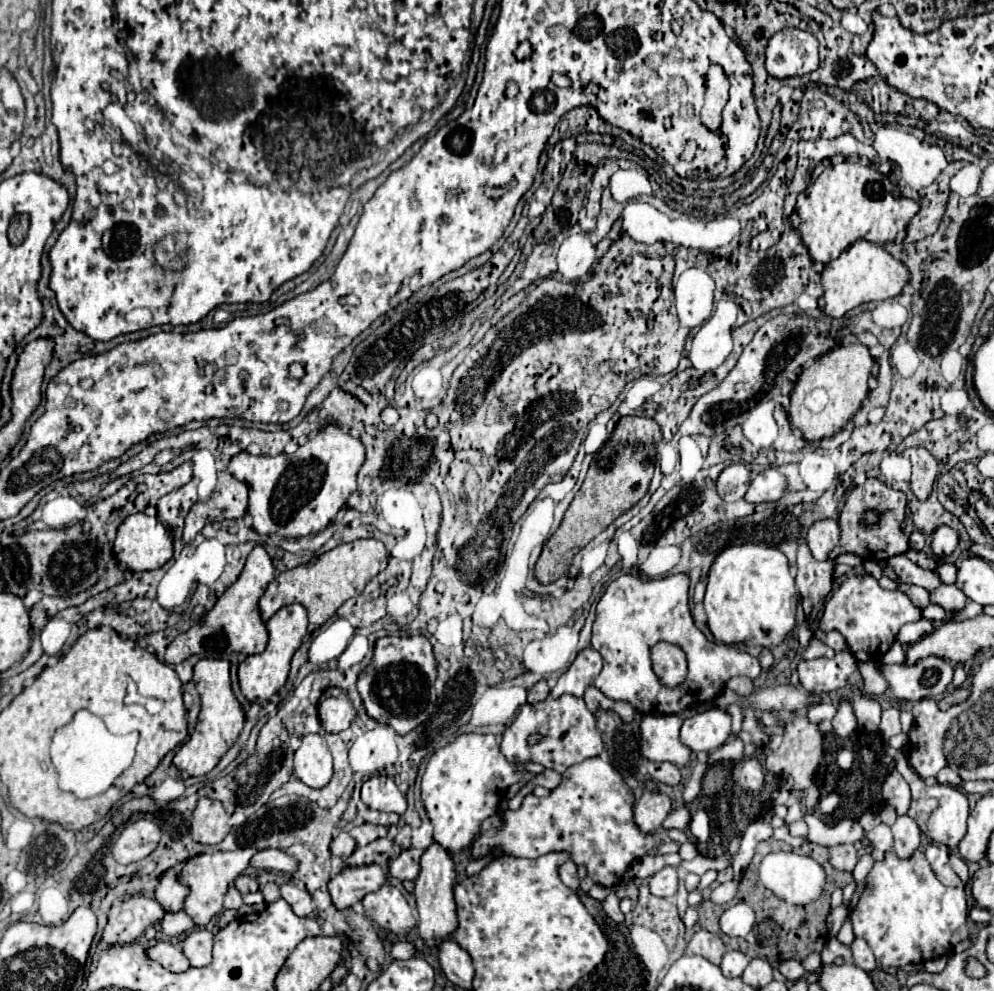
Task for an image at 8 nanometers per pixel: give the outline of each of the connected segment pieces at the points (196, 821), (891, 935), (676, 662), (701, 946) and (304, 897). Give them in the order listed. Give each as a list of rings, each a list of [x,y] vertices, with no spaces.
[[[200,798],[192,816],[192,838],[200,844],[220,844],[230,832],[228,814],[218,800]]]
[[[886,852],[882,862],[876,862],[872,872],[862,884],[858,884],[850,900],[850,918],[854,924],[854,934],[864,938],[876,956],[876,966],[882,970],[896,970],[906,964],[926,962],[940,956],[950,956],[954,946],[968,936],[968,906],[964,888],[944,886],[928,866],[928,860],[922,852],[916,852],[912,858],[902,860],[894,852]]]
[[[658,642],[650,650],[652,670],[660,678],[660,682],[668,688],[680,686],[686,678],[686,654],[668,642]]]
[[[708,930],[696,932],[686,948],[686,954],[700,954],[706,960],[710,960],[712,964],[720,964],[724,952],[726,952],[726,946],[724,946],[722,938]]]
[[[284,884],[280,886],[280,892],[282,892],[282,898],[292,906],[296,916],[310,916],[314,912],[314,902],[308,890],[298,888],[296,884]]]

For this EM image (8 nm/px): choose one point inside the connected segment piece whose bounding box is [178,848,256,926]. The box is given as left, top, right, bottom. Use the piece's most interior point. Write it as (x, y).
(207, 876)

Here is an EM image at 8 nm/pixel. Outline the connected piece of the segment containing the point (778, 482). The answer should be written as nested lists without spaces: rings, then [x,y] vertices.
[[[768,468],[752,478],[744,500],[746,502],[774,502],[774,500],[780,500],[784,492],[786,492],[786,478],[778,470]]]

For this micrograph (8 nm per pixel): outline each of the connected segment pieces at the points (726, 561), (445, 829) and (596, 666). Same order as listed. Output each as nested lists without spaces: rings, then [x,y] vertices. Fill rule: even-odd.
[[[742,544],[726,548],[712,564],[708,574],[708,588],[704,596],[704,608],[708,614],[708,628],[718,642],[724,644],[744,644],[752,640],[756,646],[774,648],[784,642],[784,638],[792,632],[796,624],[796,606],[798,592],[794,586],[794,578],[788,572],[788,560],[784,554],[772,546],[758,544]]]
[[[462,734],[438,750],[422,776],[422,800],[434,826],[434,840],[448,852],[470,846],[480,832],[480,824],[496,814],[506,788],[520,778],[518,764],[510,764],[500,754],[498,736],[494,734]]]
[[[584,648],[576,660],[572,662],[572,666],[558,678],[556,686],[552,688],[550,696],[552,698],[560,698],[562,694],[574,694],[574,696],[582,696],[584,690],[596,680],[596,676],[602,670],[602,658],[598,650],[592,648]]]

